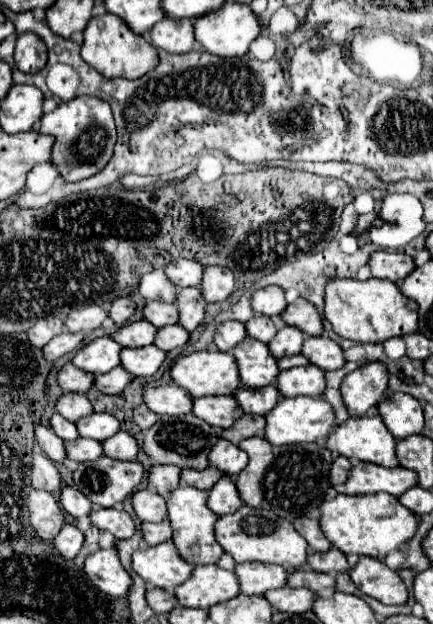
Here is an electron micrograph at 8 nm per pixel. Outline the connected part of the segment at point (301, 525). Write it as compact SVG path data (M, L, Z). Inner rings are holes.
M295 518L293 528L307 540L307 544L309 544L309 548L313 548L313 552L327 552L331 548L331 542L323 536L323 532L319 528L319 520Z

